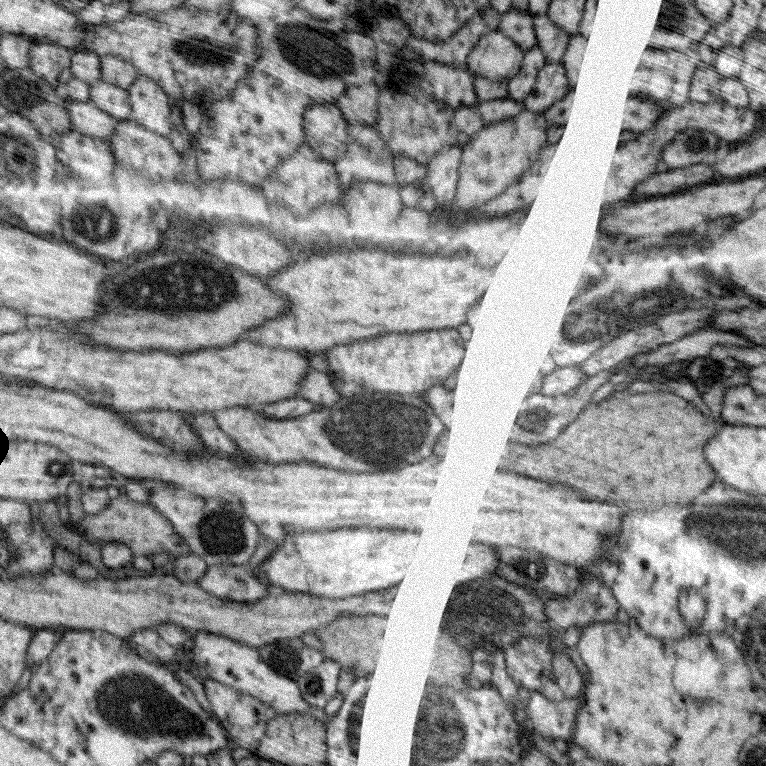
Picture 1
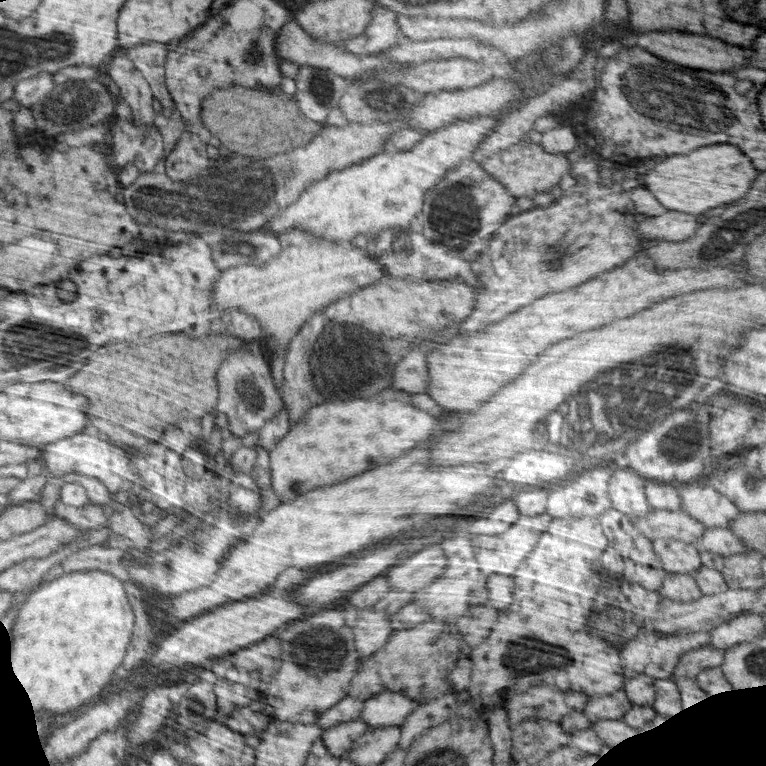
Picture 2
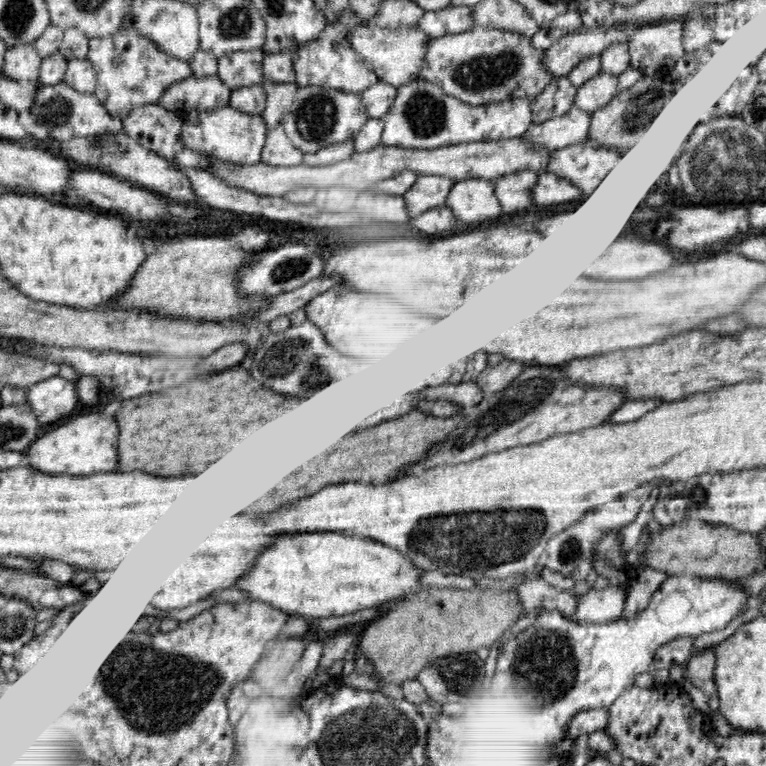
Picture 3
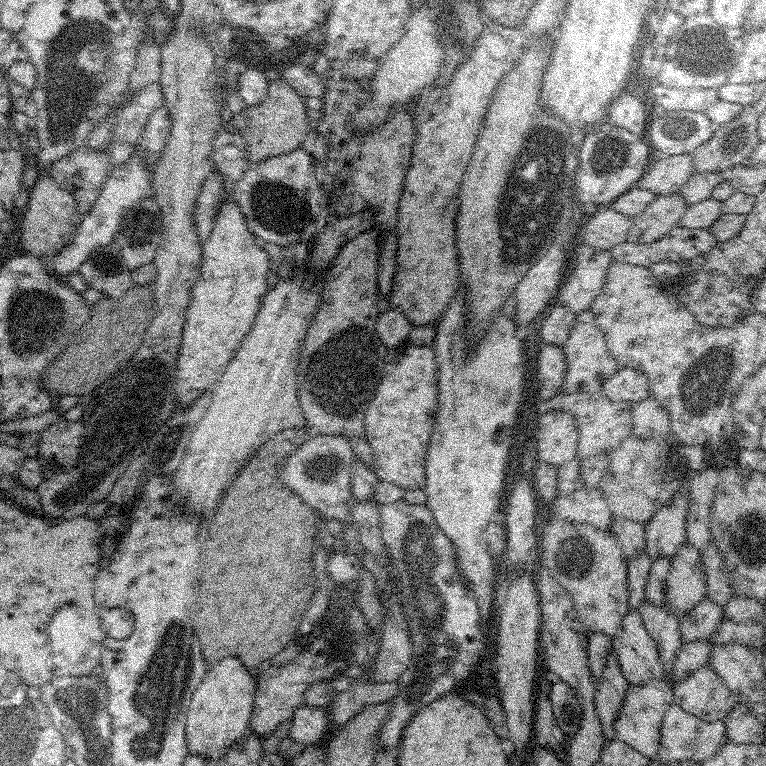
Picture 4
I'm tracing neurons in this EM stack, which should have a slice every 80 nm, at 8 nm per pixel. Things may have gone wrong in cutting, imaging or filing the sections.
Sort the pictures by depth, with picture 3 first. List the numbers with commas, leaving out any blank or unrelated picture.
3, 1, 4, 2

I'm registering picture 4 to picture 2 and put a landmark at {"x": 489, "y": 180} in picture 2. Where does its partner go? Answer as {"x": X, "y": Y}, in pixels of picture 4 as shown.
{"x": 267, "y": 169}

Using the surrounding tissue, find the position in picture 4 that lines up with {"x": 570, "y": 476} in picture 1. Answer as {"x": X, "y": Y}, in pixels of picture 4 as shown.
{"x": 246, "y": 497}

